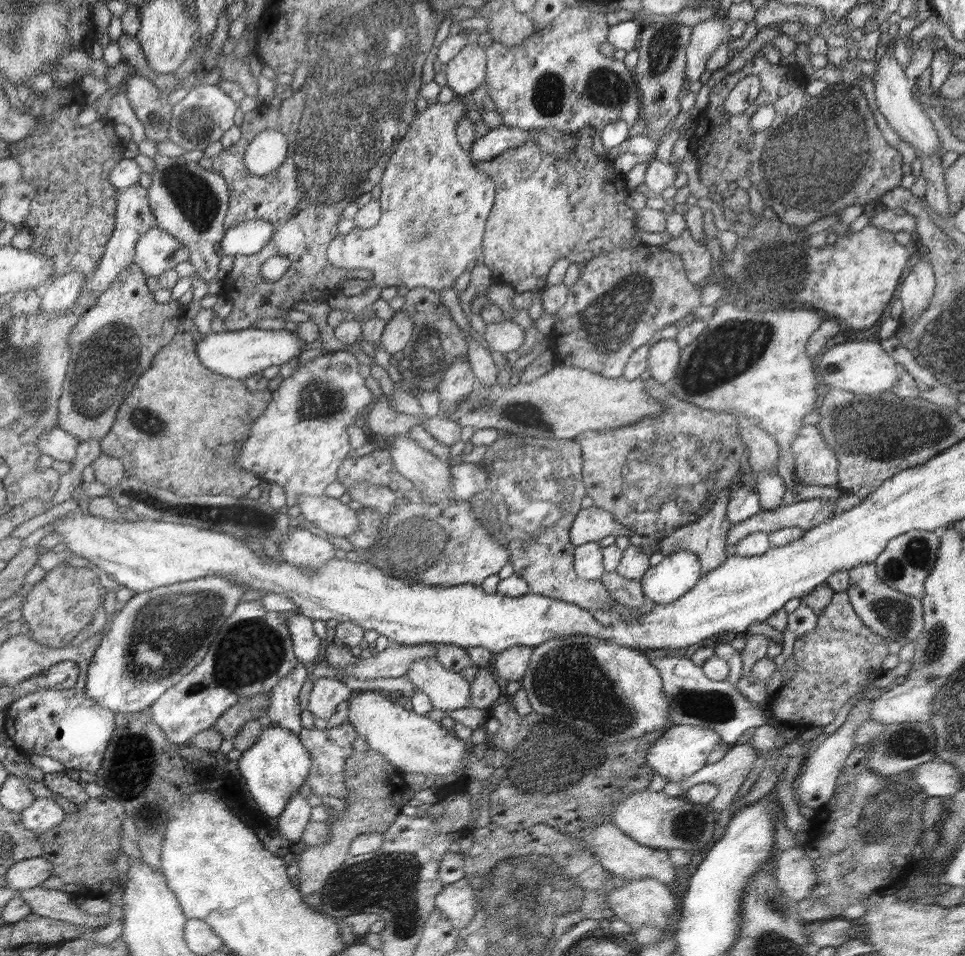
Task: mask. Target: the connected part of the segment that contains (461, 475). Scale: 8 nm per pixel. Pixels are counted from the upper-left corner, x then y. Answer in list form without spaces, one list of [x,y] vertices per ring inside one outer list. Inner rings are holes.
[[[460,463],[451,466],[453,492],[448,500],[452,502],[471,501],[475,494],[489,485],[489,474],[481,463]]]

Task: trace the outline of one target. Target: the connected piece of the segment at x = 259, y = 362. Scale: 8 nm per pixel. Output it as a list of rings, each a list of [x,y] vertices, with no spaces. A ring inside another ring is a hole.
[[[255,326],[237,331],[223,330],[210,332],[202,336],[202,340],[196,346],[200,363],[212,372],[238,380],[260,374],[269,366],[280,366],[298,358],[304,352],[307,344],[298,337],[297,332],[287,330],[257,329]]]

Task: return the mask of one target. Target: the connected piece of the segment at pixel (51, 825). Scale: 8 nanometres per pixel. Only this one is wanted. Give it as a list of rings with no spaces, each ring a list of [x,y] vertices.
[[[35,798],[32,807],[22,813],[24,828],[32,831],[37,837],[56,829],[66,819],[64,810],[51,798]]]

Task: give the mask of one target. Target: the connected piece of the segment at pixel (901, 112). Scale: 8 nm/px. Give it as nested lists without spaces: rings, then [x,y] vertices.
[[[885,54],[881,59],[874,58],[878,69],[875,71],[875,100],[879,110],[888,121],[890,128],[900,136],[902,142],[908,142],[918,152],[929,154],[942,145],[934,124],[930,121],[923,106],[912,97],[912,83],[905,75],[902,65],[894,59],[893,54]]]

